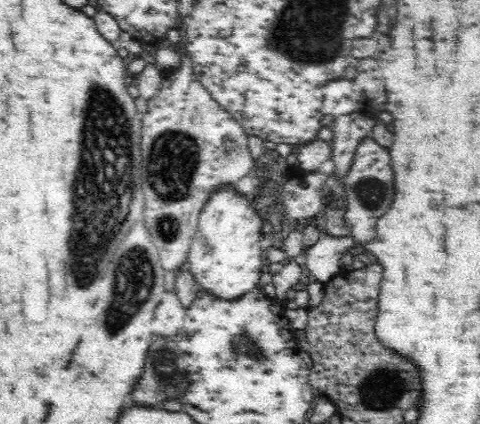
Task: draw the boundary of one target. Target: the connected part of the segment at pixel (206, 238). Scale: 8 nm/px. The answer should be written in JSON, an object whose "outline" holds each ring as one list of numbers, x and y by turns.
{"outline":[[224,184,210,196,205,206,199,212,197,237,190,243,187,264,195,281,200,284,206,294,212,298,222,300,234,300,247,292,260,288,260,276,262,266,267,260,261,249,262,218,252,206,252,199,244,197,240,188,242,184]]}

